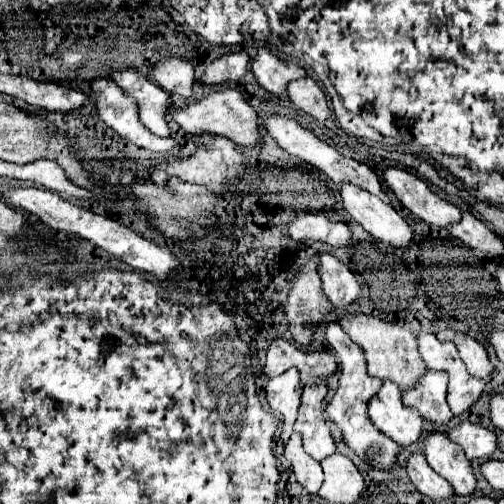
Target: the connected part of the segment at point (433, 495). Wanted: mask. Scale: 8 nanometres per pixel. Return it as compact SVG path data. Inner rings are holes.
M412 453L408 457L406 473L416 489L434 501L448 501L454 495L450 483L426 463L424 453Z

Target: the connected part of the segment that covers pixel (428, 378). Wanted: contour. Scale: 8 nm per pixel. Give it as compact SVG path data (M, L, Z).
M426 369L412 387L402 389L402 403L414 407L422 417L442 425L452 419L452 411L446 403L446 371Z

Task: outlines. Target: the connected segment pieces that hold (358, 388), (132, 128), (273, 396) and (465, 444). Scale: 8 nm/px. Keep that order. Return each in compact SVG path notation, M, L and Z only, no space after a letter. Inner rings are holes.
M330 321L326 323L326 339L332 347L332 351L336 353L336 359L338 359L338 373L340 373L340 379L338 379L338 389L334 391L328 407L326 407L326 413L328 417L340 427L342 431L342 437L344 441L360 455L360 459L364 461L370 461L374 467L378 469L388 469L396 463L396 453L398 453L398 445L392 441L392 439L386 439L386 435L382 435L368 419L366 415L366 399L370 399L370 395L374 395L374 391L378 391L380 387L380 379L376 377L370 377L368 375L368 369L366 369L366 357L364 357L364 351L362 347L358 347L344 331L342 327L336 323L336 321Z
M106 75L104 77L96 77L90 81L90 91L92 91L92 99L96 103L96 113L98 113L98 119L104 121L108 127L112 127L118 135L122 135L124 139L132 141L134 145L138 147L146 147L150 151L156 151L156 153L174 153L180 143L172 141L172 139L164 139L164 137L158 137L150 131L146 131L146 127L142 127L140 119L138 119L138 113L136 113L136 103L134 99L122 95L122 89L112 81L108 79Z
M288 369L284 375L268 381L266 399L274 411L282 415L282 441L292 435L292 423L296 419L296 411L300 405L300 373L298 369Z
M470 421L458 423L446 435L464 449L468 459L488 459L490 453L496 449L494 431L490 431L482 425L474 425Z

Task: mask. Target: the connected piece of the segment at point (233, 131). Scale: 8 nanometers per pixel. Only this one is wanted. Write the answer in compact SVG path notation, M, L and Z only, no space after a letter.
M220 87L214 93L202 97L200 101L186 103L182 107L172 105L170 117L186 131L192 133L194 139L198 141L200 135L210 133L210 135L224 135L230 141L238 145L260 145L260 135L258 135L258 115L256 111L248 105L248 101L242 97L240 91L230 89L230 87Z

